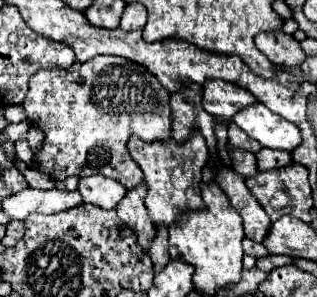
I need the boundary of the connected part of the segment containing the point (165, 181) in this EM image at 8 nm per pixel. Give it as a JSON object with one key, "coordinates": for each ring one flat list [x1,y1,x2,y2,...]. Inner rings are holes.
{"coordinates":[[192,130,190,136,192,138,184,140,182,144,178,144,174,138,168,138,164,142,146,142,134,134,128,140,128,152,144,172,144,182,148,186,146,208,156,224,170,226,184,210,202,210,204,206,200,196,200,180,202,168,208,162,210,154,204,136,198,130]]}

